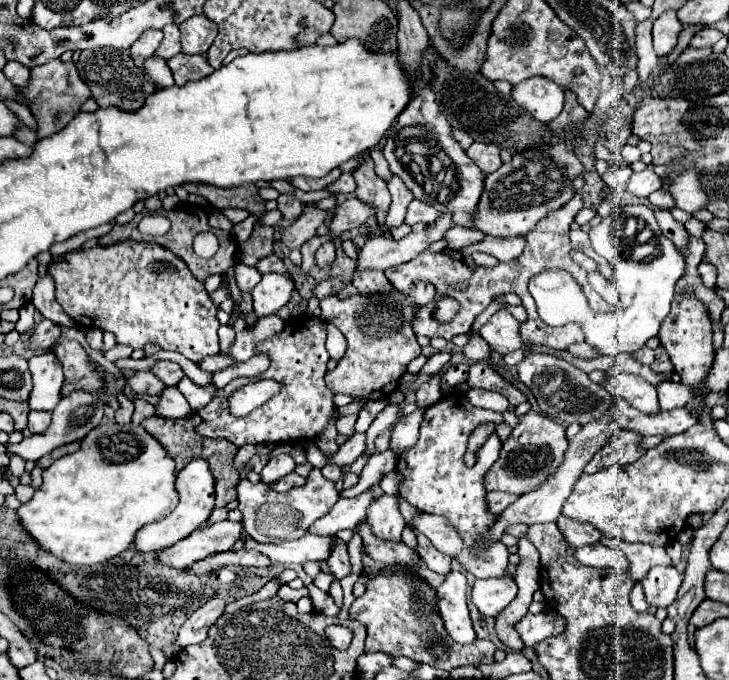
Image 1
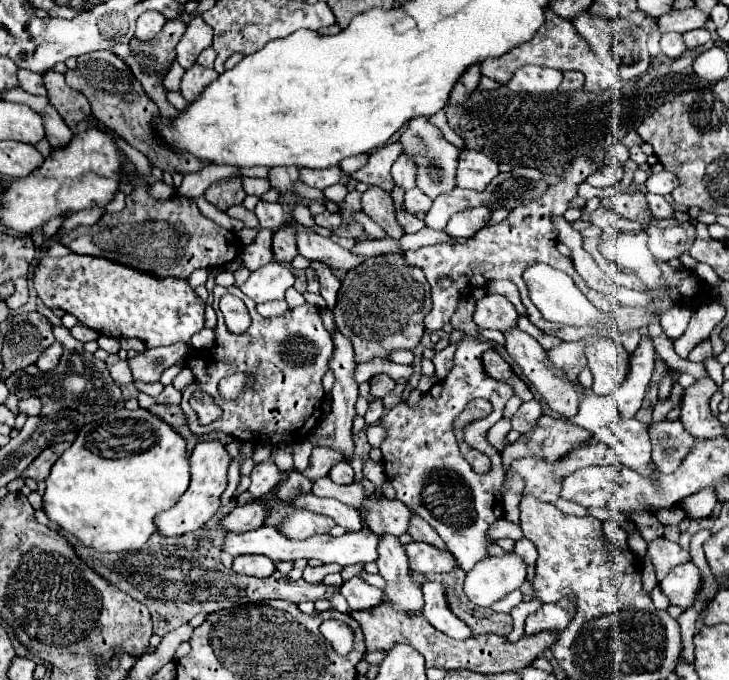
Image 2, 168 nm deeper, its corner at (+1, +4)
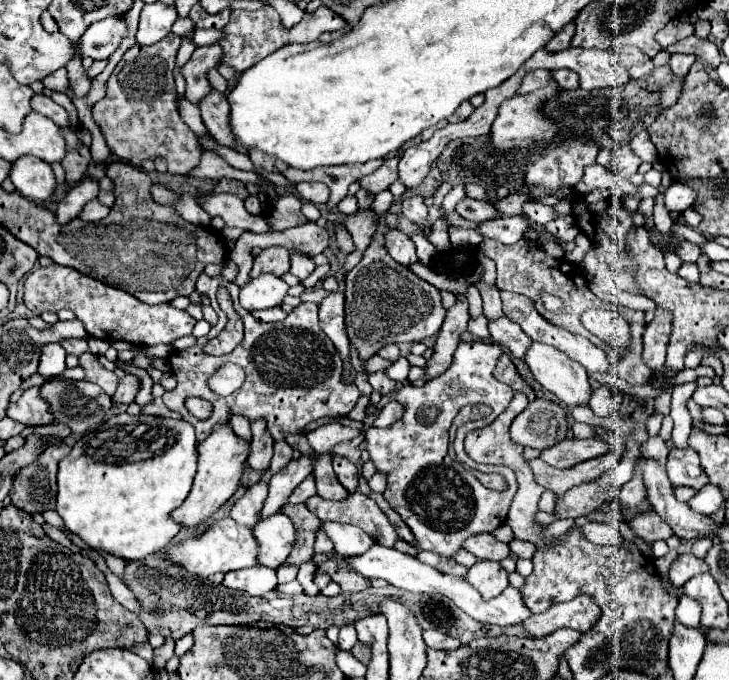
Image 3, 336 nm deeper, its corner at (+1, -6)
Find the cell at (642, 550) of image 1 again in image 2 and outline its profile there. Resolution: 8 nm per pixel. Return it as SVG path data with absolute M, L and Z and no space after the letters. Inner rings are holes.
M658 538L658 540L650 542L648 544L648 556L654 564L658 580L662 580L662 576L666 576L678 564L690 562L690 552L682 550L676 542L670 542L666 538Z

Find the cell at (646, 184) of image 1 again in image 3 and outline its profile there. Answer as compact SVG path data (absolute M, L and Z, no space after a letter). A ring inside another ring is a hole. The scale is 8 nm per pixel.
M672 182L670 188L666 188L666 192L664 192L664 206L668 210L684 212L692 204L694 204L694 190L690 190L690 186L680 184L680 182Z

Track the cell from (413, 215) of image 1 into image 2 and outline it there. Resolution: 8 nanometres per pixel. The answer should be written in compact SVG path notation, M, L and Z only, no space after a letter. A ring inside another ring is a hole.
M412 188L404 194L404 204L410 214L416 214L416 212L428 212L432 206L432 200L420 188Z

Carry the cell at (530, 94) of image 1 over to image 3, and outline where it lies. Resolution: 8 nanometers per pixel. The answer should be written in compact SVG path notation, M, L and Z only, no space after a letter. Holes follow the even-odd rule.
M536 70L536 72L530 72L524 76L518 94L530 94L530 92L536 92L540 88L546 88L548 84L550 84L550 72L548 70Z

